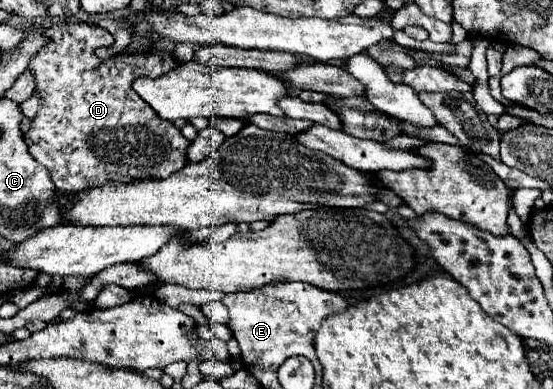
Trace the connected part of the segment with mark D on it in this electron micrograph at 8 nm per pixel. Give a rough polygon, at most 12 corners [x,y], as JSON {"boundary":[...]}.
{"boundary":[[51,25],[25,143],[57,191],[167,179],[189,141],[133,91],[177,69]]}

